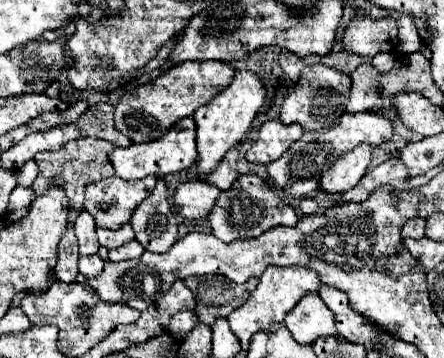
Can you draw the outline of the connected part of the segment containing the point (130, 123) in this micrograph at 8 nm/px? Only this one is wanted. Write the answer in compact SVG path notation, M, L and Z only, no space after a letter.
M186 61L168 69L154 81L126 93L114 109L116 129L132 143L148 143L162 137L176 121L190 117L198 107L210 103L234 79L234 69L220 61Z

